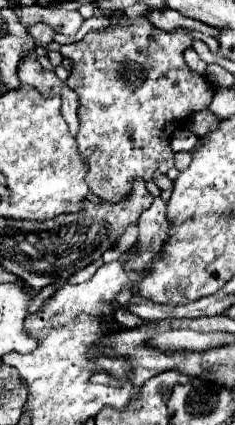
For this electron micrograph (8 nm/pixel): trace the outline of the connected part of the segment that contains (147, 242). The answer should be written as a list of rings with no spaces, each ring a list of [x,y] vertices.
[[[157,196],[153,204],[141,214],[137,224],[141,238],[141,254],[137,256],[137,262],[133,262],[133,266],[141,268],[153,260],[157,250],[161,250],[161,244],[167,240],[167,230],[171,228],[167,220],[167,206],[161,196]]]

